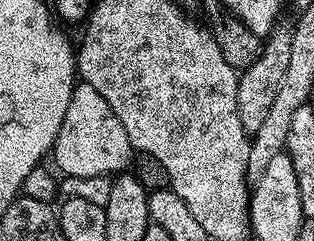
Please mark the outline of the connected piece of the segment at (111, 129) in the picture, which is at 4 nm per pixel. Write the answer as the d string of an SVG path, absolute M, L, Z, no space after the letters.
M75 83L72 102L68 102L64 122L60 122L60 130L56 134L52 149L53 160L53 167L59 173L62 171L63 177L110 176L125 173L131 167L132 149L128 130L124 130L124 122L112 114L112 106L108 106L108 102L104 102L104 97L97 90L92 90L92 86Z

